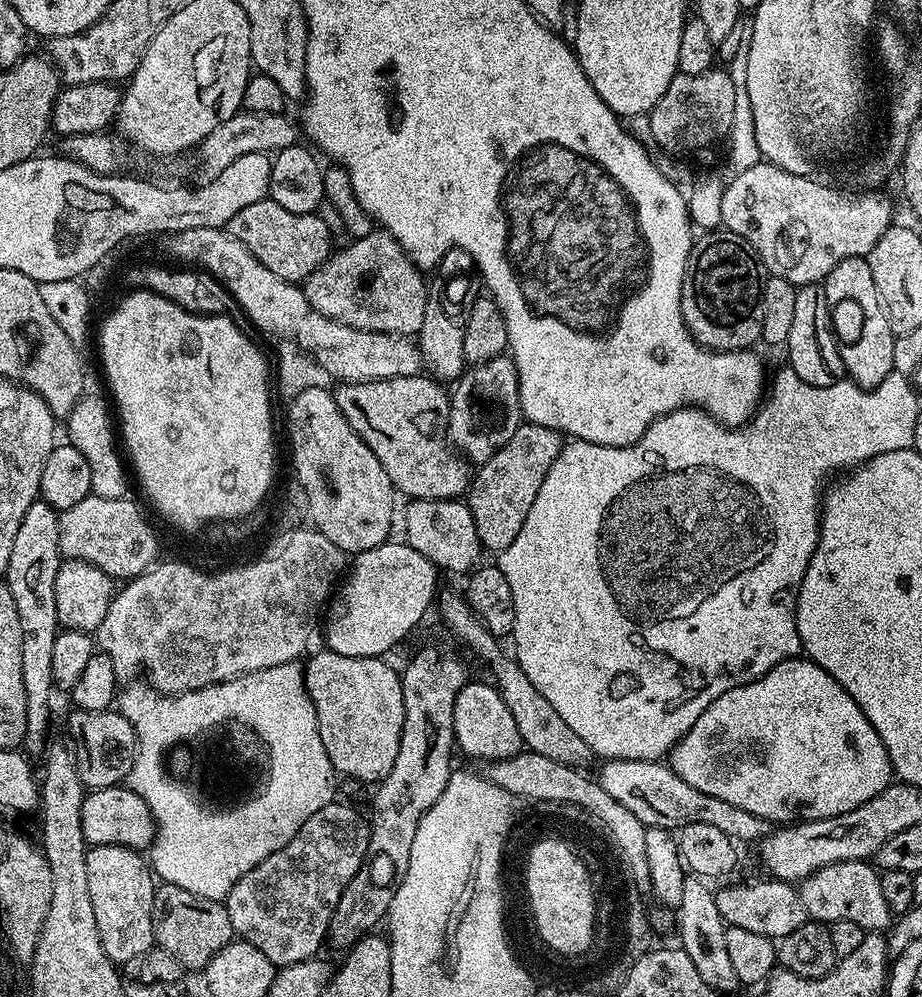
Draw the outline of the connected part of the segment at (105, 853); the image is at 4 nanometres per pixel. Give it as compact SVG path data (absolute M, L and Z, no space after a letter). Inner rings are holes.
M94 844L86 854L86 883L90 886L94 922L98 922L98 938L102 938L102 950L117 966L146 954L156 942L152 911L158 884L149 861L140 856L137 849L117 844Z

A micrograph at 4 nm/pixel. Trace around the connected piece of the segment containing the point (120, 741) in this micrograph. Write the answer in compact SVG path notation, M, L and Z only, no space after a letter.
M76 708L68 716L68 736L76 757L78 778L85 789L114 788L127 781L136 757L136 735L134 726L130 726L122 713L118 710L91 712Z

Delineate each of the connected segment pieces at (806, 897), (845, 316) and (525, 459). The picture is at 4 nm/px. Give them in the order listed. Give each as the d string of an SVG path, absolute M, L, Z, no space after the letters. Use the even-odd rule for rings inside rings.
M851 860L826 866L799 881L798 891L802 906L813 921L845 920L858 922L858 926L866 930L884 930L894 920L894 914L886 906L886 897L882 894L880 872L868 860Z
M855 256L838 262L838 266L830 270L822 283L828 308L834 310L835 319L838 321L840 353L847 379L860 388L878 386L882 378L893 372L896 336L890 330L888 319L880 305L878 290L874 286L874 274L870 274L867 259Z
M522 422L501 449L475 469L466 503L470 514L474 514L474 530L478 530L481 549L489 548L492 554L498 554L518 538L518 530L522 530L522 522L526 522L526 514L530 514L530 506L534 506L534 498L538 498L538 490L546 482L546 474L550 474L561 447L561 433Z

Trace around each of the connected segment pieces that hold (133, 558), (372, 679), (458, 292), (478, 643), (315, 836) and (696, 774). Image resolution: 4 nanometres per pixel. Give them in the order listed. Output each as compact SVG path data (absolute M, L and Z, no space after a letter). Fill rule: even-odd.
M87 496L82 498L82 502L78 502L67 508L65 512L59 513L59 518L58 546L64 560L90 562L116 582L130 581L157 563L158 557L156 555L160 552L160 544L156 541L156 532L148 525L147 518L140 513L139 506L132 501L132 498L119 500L118 498Z
M314 652L307 657L308 664L303 665L304 685L314 702L326 756L341 777L373 782L386 779L394 758L398 758L398 742L402 738L404 699L400 672L379 656Z
M460 275L446 280L436 276L429 283L425 317L422 320L422 329L416 335L416 342L421 359L427 365L430 363L431 373L439 381L454 382L465 371L465 326L468 324L471 308L481 290L481 285L469 275Z
M441 591L438 596L438 608L440 604L440 620L492 671L491 679L494 686L500 691L502 702L506 702L506 707L510 709L511 716L514 717L514 723L518 725L518 734L522 738L524 748L534 754L542 754L546 758L554 758L554 762L562 762L571 768L581 770L587 769L588 763L594 760L592 746L587 744L582 736L574 734L566 722L562 722L558 710L534 690L530 678L522 670L522 666L511 655L504 653L501 641L474 614L474 610L468 605L467 599L456 592Z
M333 802L322 806L318 814L310 814L310 818L302 822L302 830L298 830L298 834L294 834L294 838L290 838L282 850L274 850L274 854L258 862L258 866L234 882L226 897L233 933L239 939L250 942L250 946L262 950L262 954L266 954L266 958L270 958L277 969L313 959L319 953L316 951L325 947L330 918L338 906L338 898L342 898L346 886L368 859L371 833L365 813L363 816L348 804Z
M807 658L778 662L778 666L762 674L762 678L734 686L726 690L726 694L714 698L714 702L710 702L710 706L706 706L706 710L698 714L694 726L690 726L685 736L673 746L670 753L670 767L676 771L678 778L682 778L682 782L690 782L694 790L702 790L702 794L722 798L722 802L731 802L741 810L750 810L750 814L758 814L773 822L803 822L841 816L862 806L862 802L870 802L874 794L882 794L882 790L886 790L886 786L894 780L892 763L886 754L886 746L882 746L882 738L878 738L878 730L870 726L866 714L862 714L858 702L854 702L854 698L846 694L844 687L829 672L822 670L822 666L818 666L813 660Z

